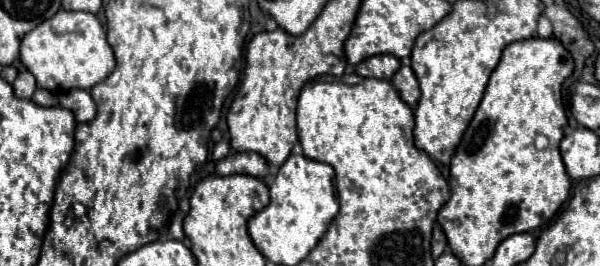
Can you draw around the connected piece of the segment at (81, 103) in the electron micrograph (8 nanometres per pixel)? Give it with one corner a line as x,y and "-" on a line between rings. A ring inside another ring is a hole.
71,89
59,95
59,105
75,115
77,123
91,121
95,117
95,101
85,89

